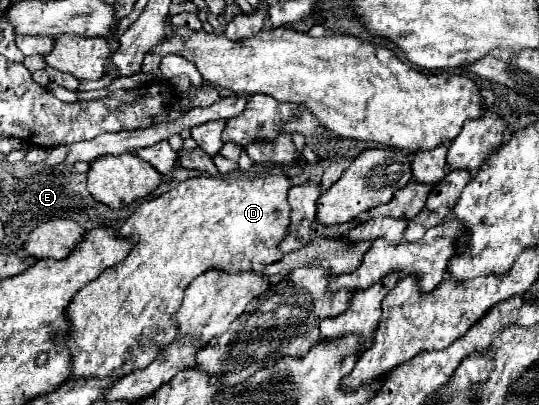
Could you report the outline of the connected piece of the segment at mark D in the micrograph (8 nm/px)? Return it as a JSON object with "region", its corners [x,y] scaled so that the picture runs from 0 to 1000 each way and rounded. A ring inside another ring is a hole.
{"region":[[[505,410],[497,425],[482,430],[482,435],[460,435],[460,430],[442,430],[442,435],[427,435],[427,440],[401,440],[401,435],[364,435],[364,440],[349,440],[341,449],[334,449],[330,459],[323,459],[315,474],[271,494],[263,499],[249,528],[230,548],[230,558],[223,563],[223,578],[256,578],[260,598],[249,607],[249,617],[234,632],[234,642],[226,642],[223,652],[197,662],[174,696],[160,701],[152,716],[141,721],[134,751],[126,756],[126,780],[134,790],[134,810],[126,820],[126,854],[130,854],[130,874],[137,889],[137,909],[134,909],[134,933],[226,933],[234,923],[241,923],[245,914],[256,909],[271,909],[323,835],[327,835],[327,800],[319,800],[319,770],[327,770],[327,760],[334,760],[334,741],[341,736],[341,711],[349,711],[349,701],[378,677],[390,662],[408,662],[408,667],[468,667],[468,672],[486,672],[497,652],[516,647],[527,627],[516,617],[516,602],[531,588],[534,558],[538,558],[538,504],[534,504],[534,469],[542,464],[534,425],[527,410]]]}

